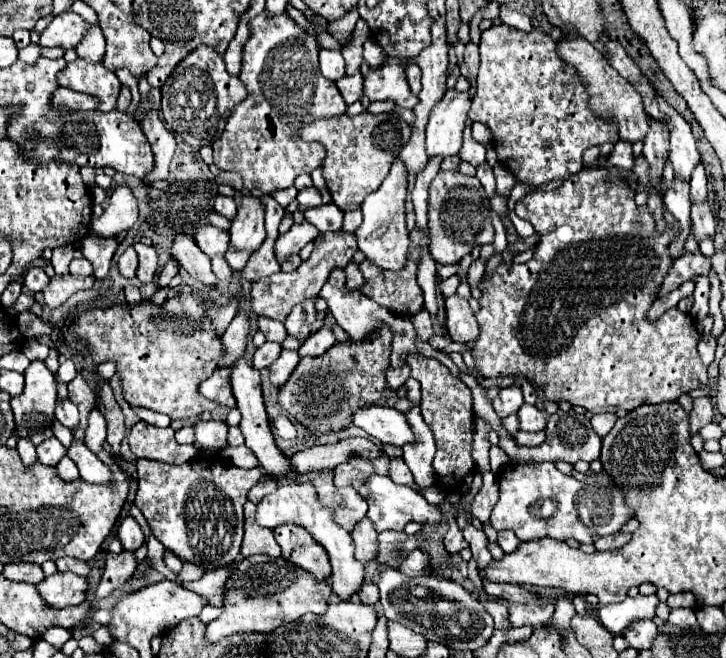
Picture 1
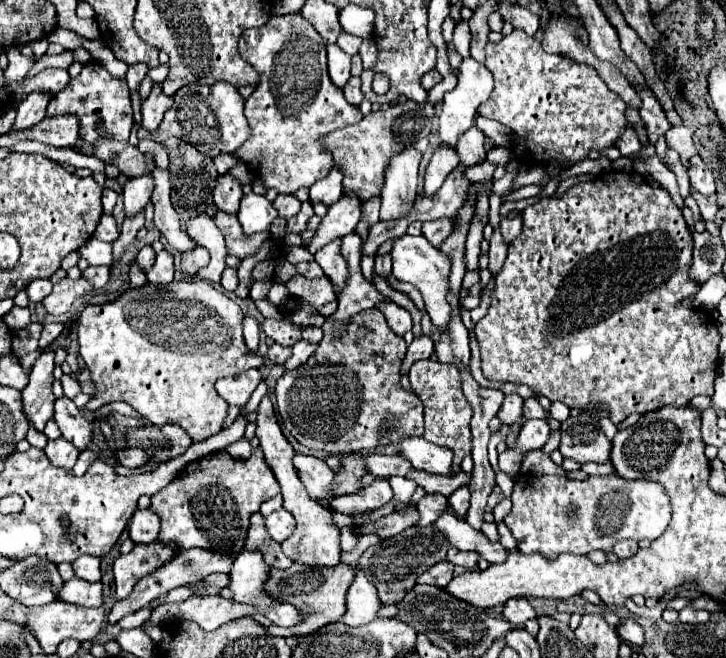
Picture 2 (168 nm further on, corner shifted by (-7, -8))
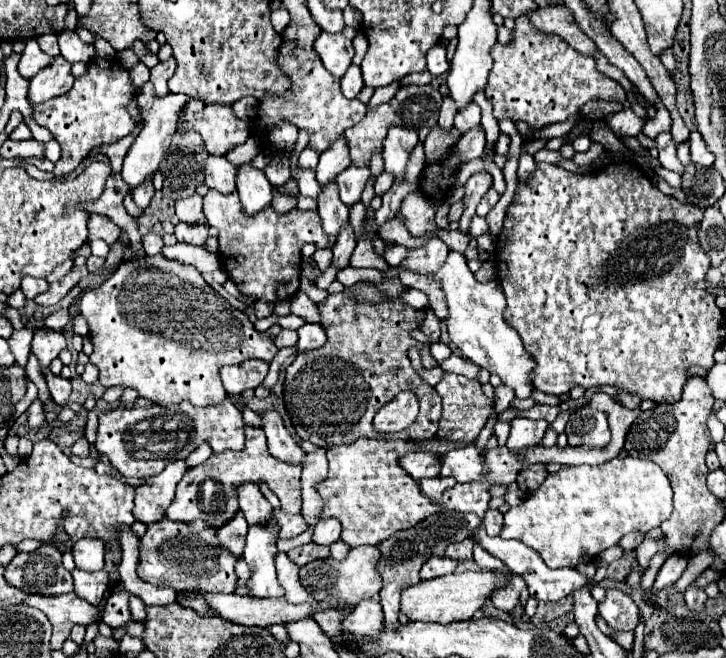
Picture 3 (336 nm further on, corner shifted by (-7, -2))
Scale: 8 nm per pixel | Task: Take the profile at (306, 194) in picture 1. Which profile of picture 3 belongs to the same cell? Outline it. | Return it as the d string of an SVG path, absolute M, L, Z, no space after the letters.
M339 137L327 151L321 153L319 157L319 165L317 165L317 181L319 185L325 185L327 181L335 179L343 169L347 169L351 165L349 159L349 147L347 147L347 139Z

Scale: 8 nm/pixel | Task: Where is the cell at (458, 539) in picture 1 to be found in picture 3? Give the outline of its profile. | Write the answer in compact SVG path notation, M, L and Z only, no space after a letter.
M471 537L459 541L459 543L451 543L447 549L445 549L445 555L451 557L451 559L457 559L457 561L471 561L473 559L473 541Z

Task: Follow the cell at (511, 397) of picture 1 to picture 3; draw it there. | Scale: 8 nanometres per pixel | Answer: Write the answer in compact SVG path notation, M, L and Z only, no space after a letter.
M499 385L495 389L495 411L497 413L503 413L505 409L511 407L511 401L515 399L515 393L511 387L505 387L505 385Z

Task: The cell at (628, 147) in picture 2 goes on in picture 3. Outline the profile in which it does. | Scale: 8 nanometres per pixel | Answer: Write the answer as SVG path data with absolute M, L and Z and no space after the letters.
M623 109L619 113L613 113L613 115L607 115L605 117L605 123L609 125L609 129L615 133L615 135L639 135L641 133L641 127L645 123L645 119L637 117L633 113L633 109Z

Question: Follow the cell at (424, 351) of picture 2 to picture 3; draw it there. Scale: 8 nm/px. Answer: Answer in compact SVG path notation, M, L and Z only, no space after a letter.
M427 309L425 311L425 321L421 325L421 331L425 335L429 335L431 339L439 339L439 333L441 333L441 321L437 319L437 315L433 313L433 309Z

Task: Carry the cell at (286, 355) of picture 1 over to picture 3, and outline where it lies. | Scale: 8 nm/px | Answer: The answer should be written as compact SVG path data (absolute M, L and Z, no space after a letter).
M307 323L297 333L299 333L299 341L297 341L297 349L299 351L317 349L317 347L321 347L327 341L323 327L317 325L317 323Z

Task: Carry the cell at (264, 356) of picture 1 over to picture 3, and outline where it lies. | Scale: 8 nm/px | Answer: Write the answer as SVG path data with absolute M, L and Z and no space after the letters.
M281 329L281 333L275 337L275 345L281 349L281 347L293 347L297 343L297 331L291 331L291 329Z

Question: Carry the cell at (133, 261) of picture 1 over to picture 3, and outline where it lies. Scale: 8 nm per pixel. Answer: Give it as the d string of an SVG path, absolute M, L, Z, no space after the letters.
M147 233L145 237L143 237L143 249L145 249L145 253L147 255L155 255L155 253L159 253L161 249L163 249L163 237L161 235L157 235L157 233Z

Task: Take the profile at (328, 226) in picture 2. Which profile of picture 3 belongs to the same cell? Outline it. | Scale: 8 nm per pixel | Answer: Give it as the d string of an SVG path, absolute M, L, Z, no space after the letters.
M349 165L343 173L337 175L339 193L341 193L341 199L345 205L353 205L361 199L361 191L363 191L369 177L371 177L369 165L365 165L365 167Z

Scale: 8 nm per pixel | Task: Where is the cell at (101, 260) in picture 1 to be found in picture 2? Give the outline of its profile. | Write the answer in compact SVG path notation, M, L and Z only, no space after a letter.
M139 215L139 219L125 219L125 221L123 221L121 233L119 233L119 237L113 241L113 263L111 263L111 267L121 259L121 255L125 253L125 249L135 241L135 235L137 235L137 231L143 227L143 223L145 223L143 215Z

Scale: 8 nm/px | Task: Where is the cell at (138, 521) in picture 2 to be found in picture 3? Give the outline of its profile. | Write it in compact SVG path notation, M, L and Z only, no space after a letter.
M173 461L163 473L145 479L143 485L135 489L135 519L143 521L145 525L159 521L171 505L177 481L183 477L185 471L185 461Z

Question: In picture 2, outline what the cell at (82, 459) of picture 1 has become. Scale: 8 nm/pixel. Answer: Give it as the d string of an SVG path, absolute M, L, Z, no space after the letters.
M61 397L55 403L55 421L63 433L63 437L73 443L75 449L85 451L93 441L91 421L85 417L83 409L79 409L69 397Z

